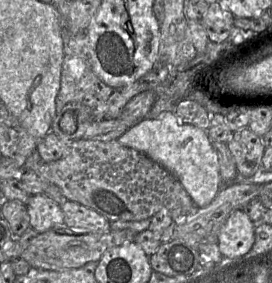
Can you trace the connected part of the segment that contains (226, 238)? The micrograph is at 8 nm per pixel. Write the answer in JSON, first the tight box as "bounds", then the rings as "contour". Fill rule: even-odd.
{"bounds":[217,209,256,258],"contour":[[[243,209],[231,212],[219,232],[217,245],[221,254],[228,258],[246,254],[255,242],[256,225]]]}

